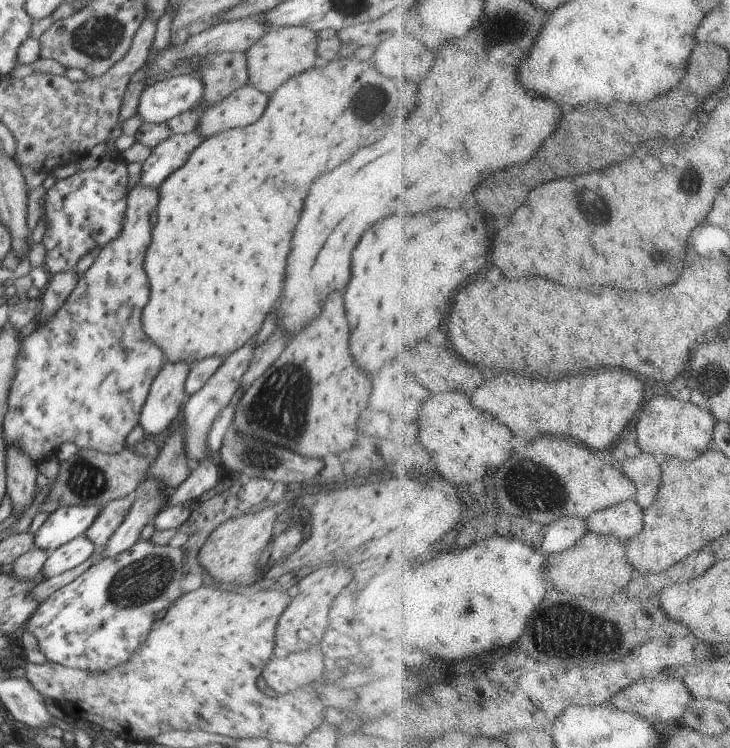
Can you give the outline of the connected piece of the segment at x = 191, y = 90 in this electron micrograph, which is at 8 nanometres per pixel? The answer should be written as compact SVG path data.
M180 74L144 87L139 97L137 115L143 123L167 123L201 100L203 82L195 75Z

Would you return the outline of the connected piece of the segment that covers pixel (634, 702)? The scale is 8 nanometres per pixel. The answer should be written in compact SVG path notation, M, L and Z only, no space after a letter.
M665 671L657 679L642 679L629 686L619 695L616 695L613 701L616 707L620 707L623 711L638 713L640 716L651 720L658 728L661 724L670 723L676 718L679 721L680 718L684 718L688 707L695 701L695 696L684 681Z

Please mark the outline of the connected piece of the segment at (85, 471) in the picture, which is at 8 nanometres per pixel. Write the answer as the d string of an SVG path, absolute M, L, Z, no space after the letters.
M144 439L136 445L126 446L120 452L109 455L97 450L79 449L78 453L68 460L59 462L59 472L53 481L50 497L56 497L58 506L69 507L72 505L98 505L106 506L110 501L125 497L130 493L134 493L139 487L141 480L147 476L148 469L153 465L159 457L158 446L154 444L154 440Z

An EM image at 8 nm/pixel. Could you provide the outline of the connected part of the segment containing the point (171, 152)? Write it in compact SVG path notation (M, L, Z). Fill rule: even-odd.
M200 131L172 134L151 150L143 164L141 181L158 189L166 178L186 164L192 151L204 140L206 138Z

